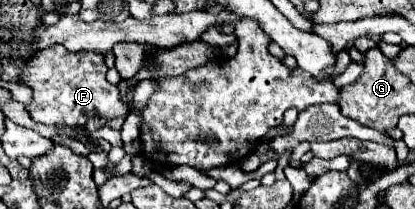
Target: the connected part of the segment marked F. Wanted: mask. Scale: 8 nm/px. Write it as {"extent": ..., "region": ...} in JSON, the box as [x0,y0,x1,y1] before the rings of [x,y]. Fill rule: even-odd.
{"extent":[22,44,128,127],"region":[[[60,44],[38,51],[36,55],[32,55],[32,59],[26,63],[26,67],[22,71],[22,81],[28,87],[32,87],[32,91],[34,91],[34,101],[28,107],[30,117],[34,121],[38,121],[42,125],[50,125],[50,127],[78,127],[78,125],[84,127],[88,123],[88,119],[94,119],[94,117],[102,117],[102,119],[126,117],[128,107],[120,101],[118,87],[106,81],[106,71],[108,71],[108,67],[104,63],[104,55],[96,55],[94,51],[70,53]]]}

